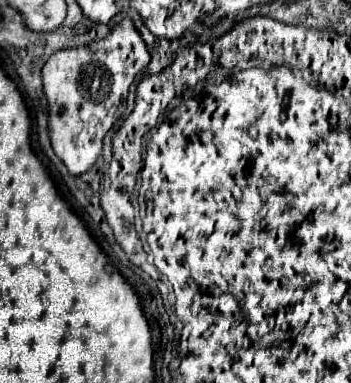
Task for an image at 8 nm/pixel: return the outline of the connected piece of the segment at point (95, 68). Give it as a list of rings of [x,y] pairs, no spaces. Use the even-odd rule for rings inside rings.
[[[126,18],[104,40],[86,48],[58,50],[42,68],[42,86],[50,108],[50,138],[70,174],[88,172],[102,154],[104,136],[120,120],[124,100],[136,76],[150,64],[150,54],[132,20]]]

